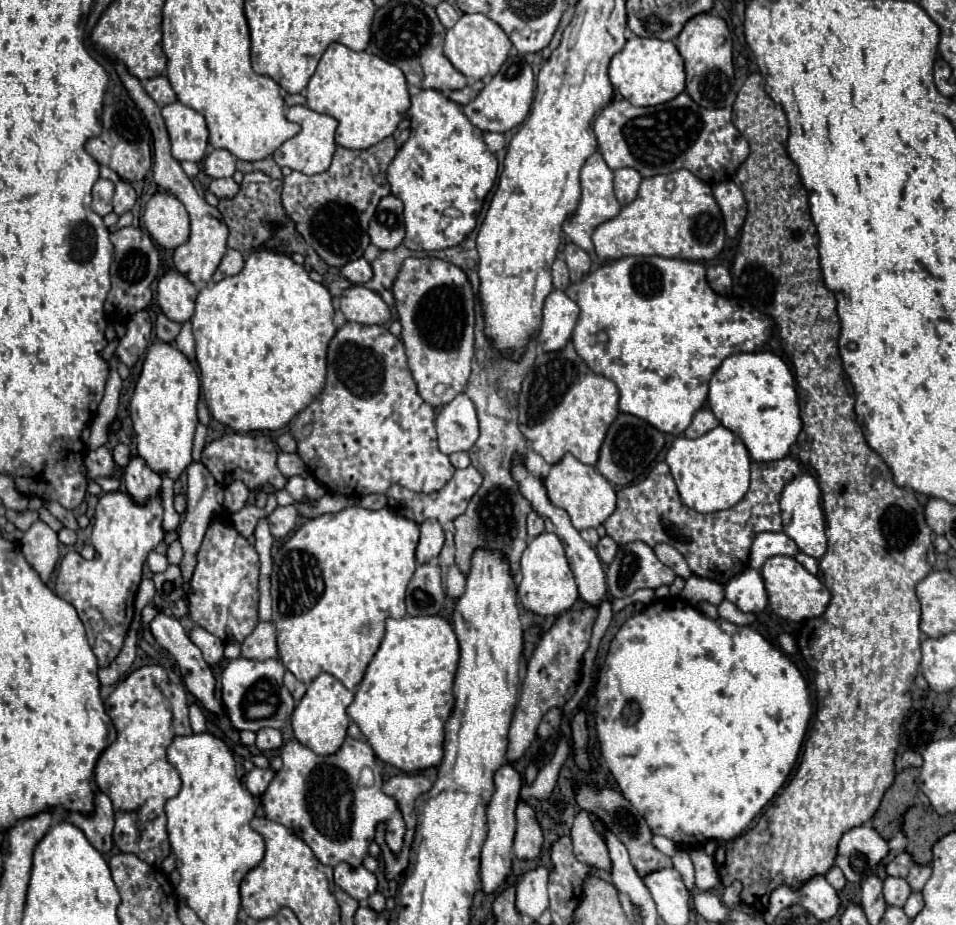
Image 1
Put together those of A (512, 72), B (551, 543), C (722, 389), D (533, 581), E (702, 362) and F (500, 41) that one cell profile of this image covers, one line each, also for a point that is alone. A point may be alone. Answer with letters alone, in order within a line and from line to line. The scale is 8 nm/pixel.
A
B D
C
E
F

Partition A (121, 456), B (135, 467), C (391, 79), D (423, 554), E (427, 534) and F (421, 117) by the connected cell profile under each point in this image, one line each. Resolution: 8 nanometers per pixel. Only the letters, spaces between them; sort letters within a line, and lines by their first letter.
A
B
C
D E
F

